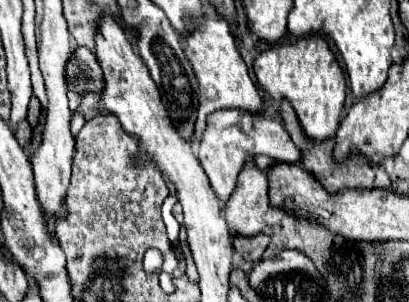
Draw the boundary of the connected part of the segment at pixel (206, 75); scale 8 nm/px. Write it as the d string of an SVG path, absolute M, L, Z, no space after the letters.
M206 16L190 36L186 36L186 56L198 78L198 112L192 143L199 143L206 128L206 116L222 108L244 108L250 114L262 114L264 100L258 94L256 84L252 82L248 68L236 48L236 40L230 32L230 26L222 18Z

